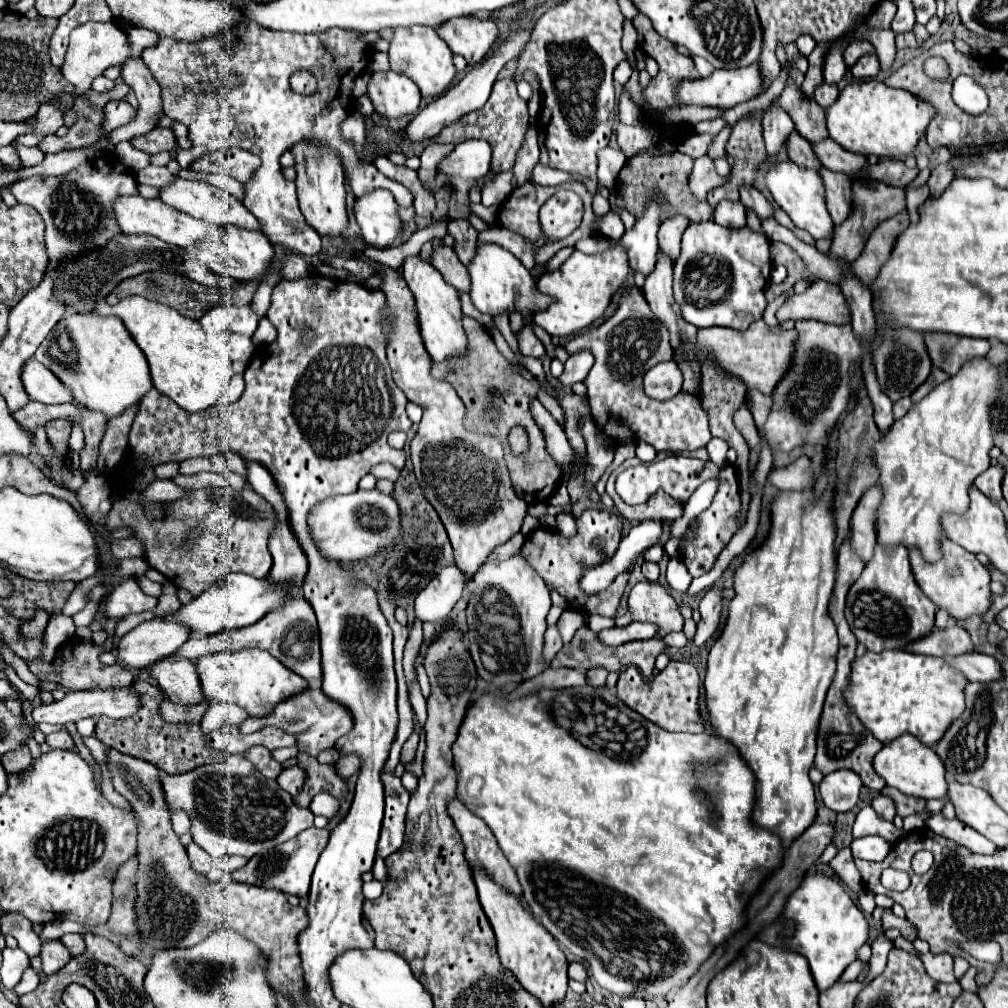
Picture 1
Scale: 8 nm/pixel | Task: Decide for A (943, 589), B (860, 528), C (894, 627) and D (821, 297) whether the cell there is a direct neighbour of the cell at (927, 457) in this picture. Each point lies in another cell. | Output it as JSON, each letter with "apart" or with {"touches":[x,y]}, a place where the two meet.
{"A":{"touches":[923,555]},"B":{"touches":[878,511]},"C":{"touches":[891,545]},"D":"apart"}

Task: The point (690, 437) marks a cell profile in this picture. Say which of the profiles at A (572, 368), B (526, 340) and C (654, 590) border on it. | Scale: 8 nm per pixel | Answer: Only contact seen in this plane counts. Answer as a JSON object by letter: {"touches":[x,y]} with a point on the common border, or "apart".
{"A":{"touches":[594,359]},"B":"apart","C":"apart"}

